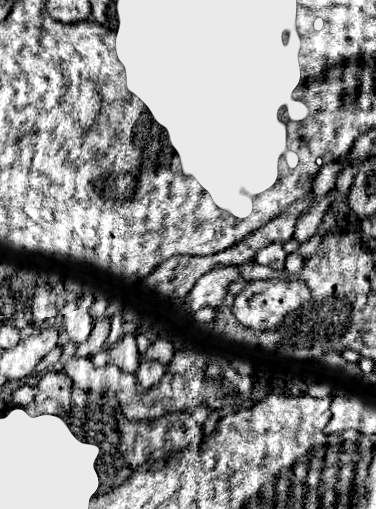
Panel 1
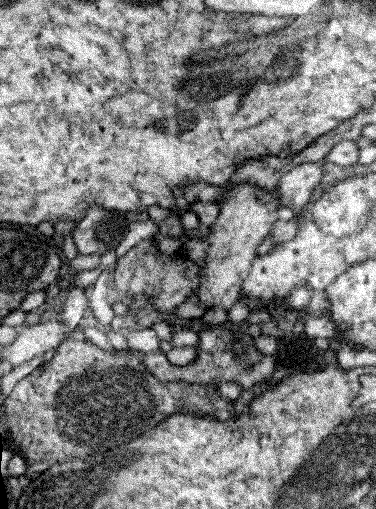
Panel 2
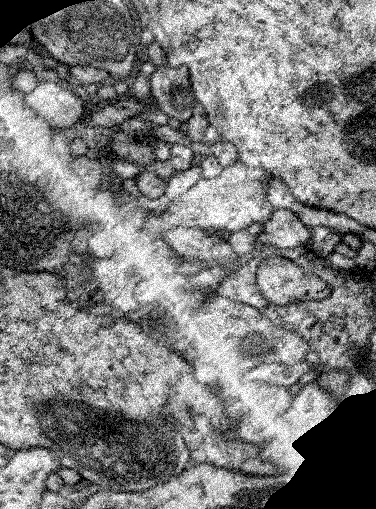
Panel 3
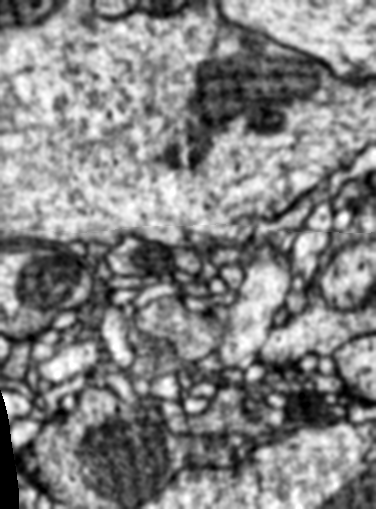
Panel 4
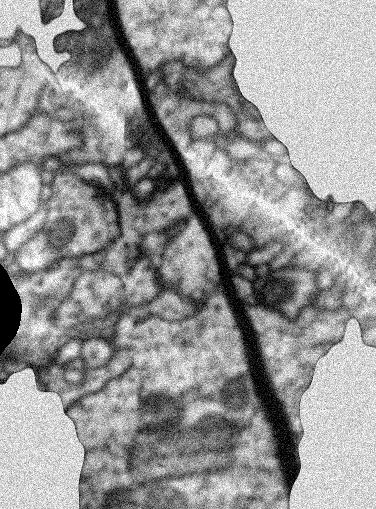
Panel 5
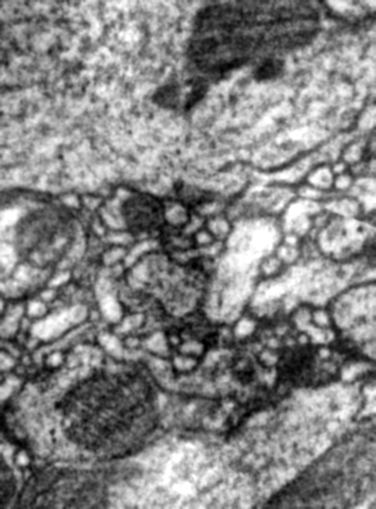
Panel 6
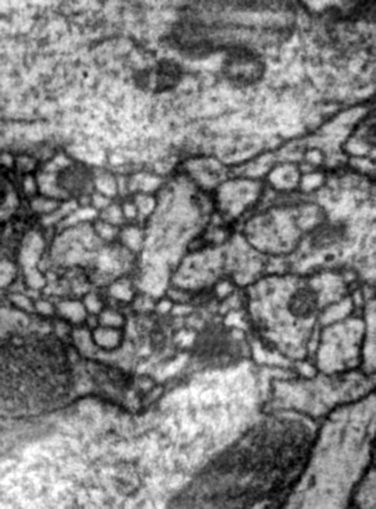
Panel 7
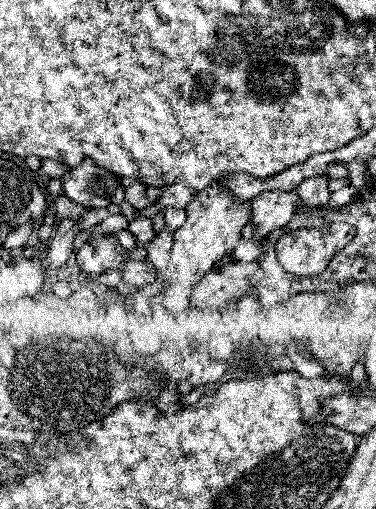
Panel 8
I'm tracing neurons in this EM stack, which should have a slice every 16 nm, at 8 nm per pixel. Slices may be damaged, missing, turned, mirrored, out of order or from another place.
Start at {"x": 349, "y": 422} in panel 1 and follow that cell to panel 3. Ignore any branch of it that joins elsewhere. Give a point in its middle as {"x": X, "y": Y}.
{"x": 205, "y": 445}

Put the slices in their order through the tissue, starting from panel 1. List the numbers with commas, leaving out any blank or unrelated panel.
1, 6, 4, 2, 7, 5, 8, 3

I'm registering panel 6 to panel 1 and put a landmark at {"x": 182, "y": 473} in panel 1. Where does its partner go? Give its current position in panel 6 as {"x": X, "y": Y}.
{"x": 210, "y": 452}

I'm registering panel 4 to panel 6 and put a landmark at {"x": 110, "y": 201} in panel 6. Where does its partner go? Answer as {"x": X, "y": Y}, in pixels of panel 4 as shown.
{"x": 116, "y": 249}

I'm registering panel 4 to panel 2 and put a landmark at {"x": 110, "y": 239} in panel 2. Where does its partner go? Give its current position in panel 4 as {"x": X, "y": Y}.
{"x": 151, "y": 265}

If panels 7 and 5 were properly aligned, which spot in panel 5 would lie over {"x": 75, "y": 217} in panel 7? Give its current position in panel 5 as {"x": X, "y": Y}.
{"x": 272, "y": 252}

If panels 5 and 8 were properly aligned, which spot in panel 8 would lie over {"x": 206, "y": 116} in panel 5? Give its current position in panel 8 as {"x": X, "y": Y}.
{"x": 140, "y": 352}

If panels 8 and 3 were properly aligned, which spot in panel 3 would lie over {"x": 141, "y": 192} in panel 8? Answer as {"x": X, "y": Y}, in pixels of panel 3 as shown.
{"x": 202, "y": 126}

